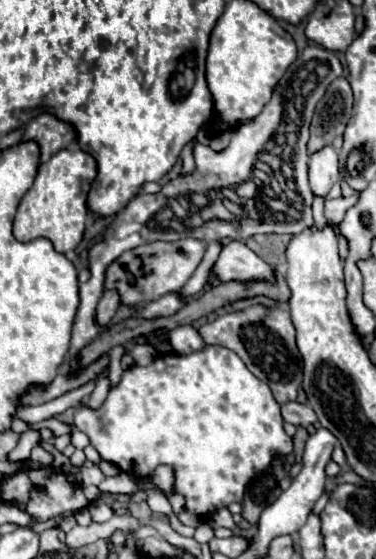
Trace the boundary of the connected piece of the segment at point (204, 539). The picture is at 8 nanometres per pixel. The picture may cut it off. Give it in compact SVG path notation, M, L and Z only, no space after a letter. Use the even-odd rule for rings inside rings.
M202 523L200 526L198 526L194 535L194 539L199 543L209 543L213 537L213 528L207 523Z

